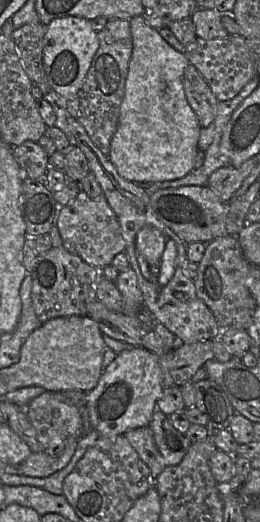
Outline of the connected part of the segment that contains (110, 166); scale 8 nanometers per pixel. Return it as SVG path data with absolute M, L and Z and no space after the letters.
M68 116L68 123L69 123L69 125L71 127L71 131L76 139L77 146L86 155L90 170L91 170L91 172L93 172L95 174L100 186L102 187L103 196L106 198L108 204L115 212L115 214L118 218L118 221L121 225L122 236L126 243L125 252L129 259L130 268L135 269L136 272L141 272L140 268L139 268L138 260L137 260L137 255L136 255L136 235L142 227L147 226L147 225L155 227L156 229L161 231L163 234L165 234L167 237L172 238L176 243L181 243L183 245L185 256L186 256L186 262L184 265L188 266L188 262L190 262L188 260L187 254L186 254L186 245L188 243L185 243L181 238L179 241L179 236L159 218L159 216L157 215L156 211L153 208L153 205L151 202L151 194L140 184L128 181L128 180L124 179L123 177L121 177L119 175L118 171L116 170L114 164L93 143L93 141L87 134L85 128L79 122L77 122L72 116Z

